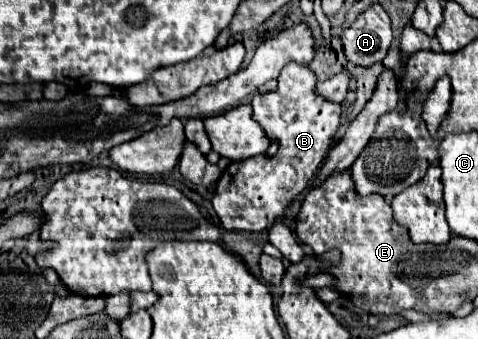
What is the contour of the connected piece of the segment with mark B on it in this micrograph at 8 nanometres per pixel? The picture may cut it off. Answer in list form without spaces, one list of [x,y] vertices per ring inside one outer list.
[[[287,65],[279,75],[277,91],[253,97],[253,119],[259,121],[269,139],[279,141],[279,151],[273,157],[253,157],[241,163],[231,163],[217,181],[213,193],[213,209],[227,231],[261,231],[275,223],[293,199],[307,187],[325,157],[341,117],[341,105],[335,105],[313,93],[315,75],[305,65]]]

